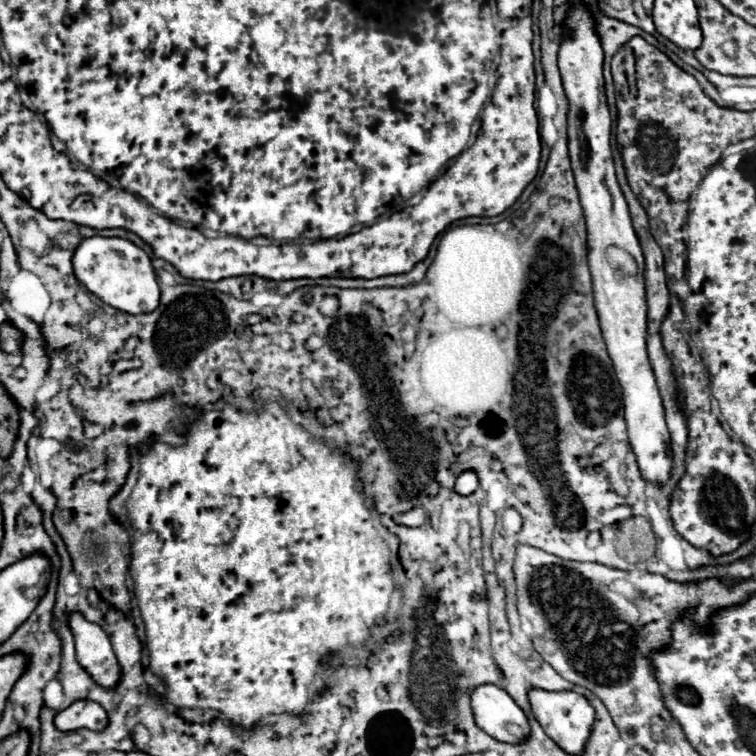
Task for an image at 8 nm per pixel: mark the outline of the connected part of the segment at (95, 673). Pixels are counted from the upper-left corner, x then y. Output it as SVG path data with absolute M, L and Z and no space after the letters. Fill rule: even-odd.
M71 614L71 628L77 646L76 659L103 690L113 690L121 678L119 662L101 626L87 622L81 614Z

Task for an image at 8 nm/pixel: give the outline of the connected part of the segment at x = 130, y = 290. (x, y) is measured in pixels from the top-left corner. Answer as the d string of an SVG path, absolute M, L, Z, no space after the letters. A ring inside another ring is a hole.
M93 236L79 244L73 256L75 276L89 292L99 296L105 304L123 310L127 314L145 314L153 312L159 306L159 286L151 258L129 240L123 238L103 238Z

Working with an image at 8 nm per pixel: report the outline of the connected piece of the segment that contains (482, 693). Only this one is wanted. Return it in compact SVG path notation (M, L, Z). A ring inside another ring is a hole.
M481 684L471 692L475 722L491 738L517 744L527 738L529 722L515 700L495 684Z

